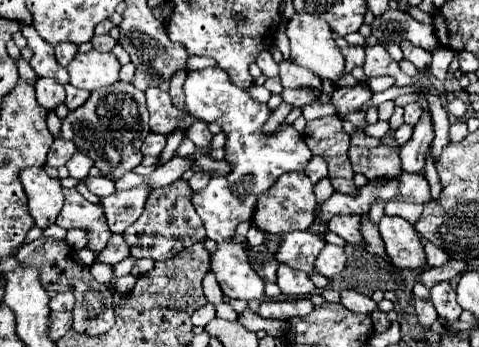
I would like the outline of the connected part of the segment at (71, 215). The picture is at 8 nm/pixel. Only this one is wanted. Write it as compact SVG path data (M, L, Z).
M62 188L64 190L64 208L56 218L56 224L70 230L70 228L80 228L88 234L88 244L98 256L98 252L104 250L106 242L112 238L110 228L106 226L106 216L102 210L102 204L92 204L88 202L82 194L78 194L74 188Z

